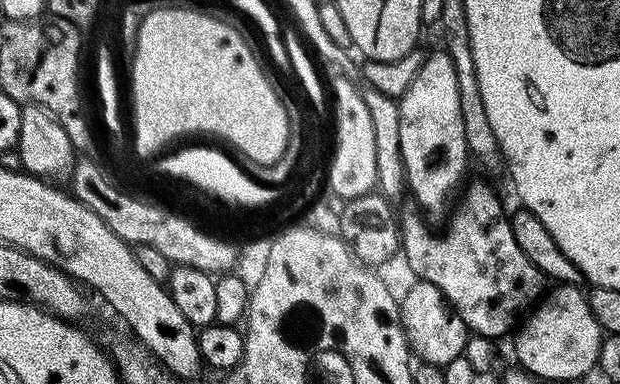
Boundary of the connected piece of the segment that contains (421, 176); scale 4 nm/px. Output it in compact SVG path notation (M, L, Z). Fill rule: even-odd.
M445 50L427 54L424 65L420 65L420 73L412 77L412 85L408 85L398 100L398 108L400 153L409 194L414 194L427 216L438 215L446 206L451 206L450 198L459 194L467 178L468 164L464 117L460 117L460 92L456 90L456 65L452 65L452 57L448 57Z

